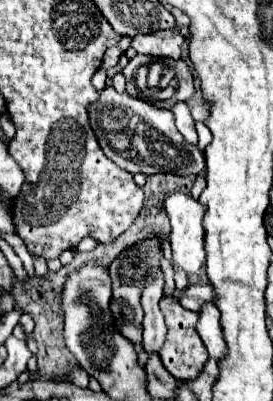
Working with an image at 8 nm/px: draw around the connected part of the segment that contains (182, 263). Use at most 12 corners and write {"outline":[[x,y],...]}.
{"outline":[[171,194],[173,268],[197,274],[205,262],[203,216],[191,194]]}

